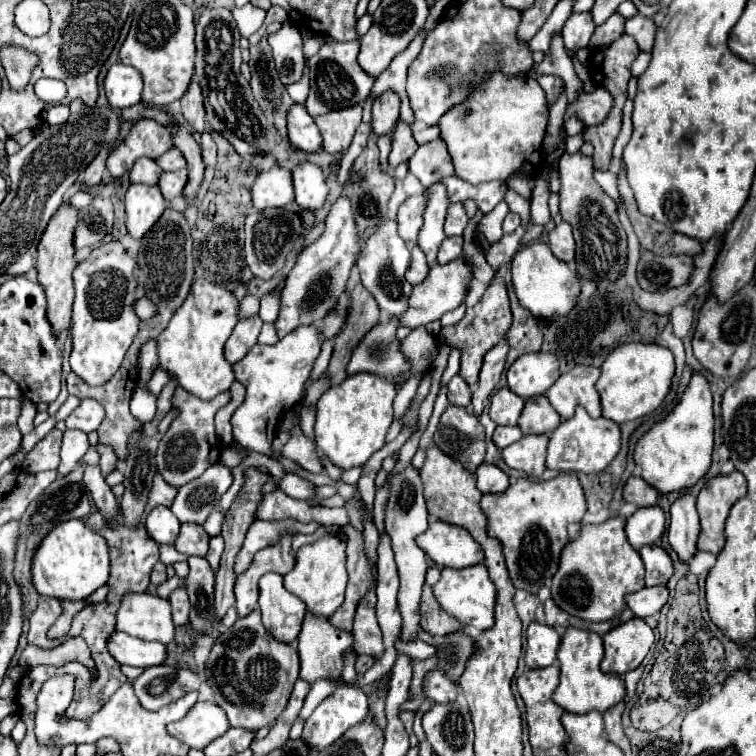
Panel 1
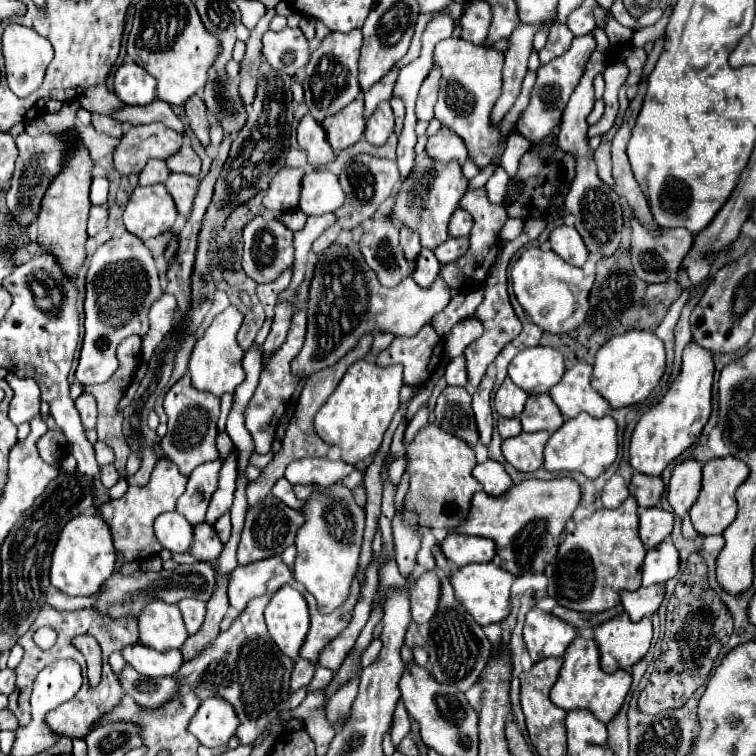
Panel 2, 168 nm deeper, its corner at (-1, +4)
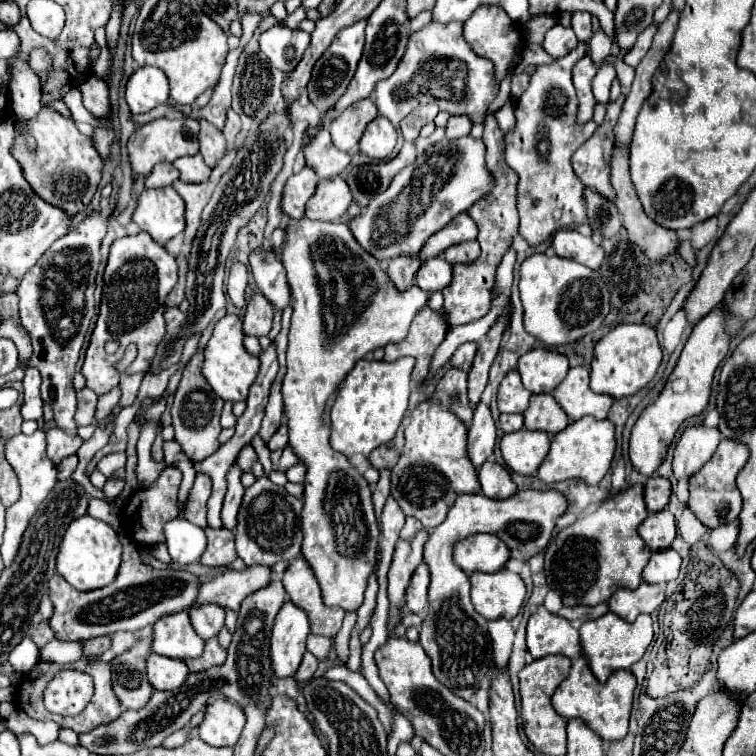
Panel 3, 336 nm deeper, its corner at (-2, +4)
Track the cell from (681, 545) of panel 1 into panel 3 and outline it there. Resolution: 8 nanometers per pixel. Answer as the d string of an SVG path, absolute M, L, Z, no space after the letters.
M704 424L686 426L680 436L680 442L674 450L674 474L676 478L690 478L698 472L714 454L722 436L718 428L708 428Z

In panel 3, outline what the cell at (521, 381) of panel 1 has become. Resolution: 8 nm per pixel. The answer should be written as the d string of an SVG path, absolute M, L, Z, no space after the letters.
M536 348L518 360L518 372L526 390L532 394L550 394L568 372L568 358L552 350Z

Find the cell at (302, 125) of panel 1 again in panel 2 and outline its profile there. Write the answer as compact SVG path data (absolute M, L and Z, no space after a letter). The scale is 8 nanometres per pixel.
M305 114L297 126L297 142L307 152L307 160L313 168L325 166L335 160L331 146L327 144L327 136L319 122L311 114Z

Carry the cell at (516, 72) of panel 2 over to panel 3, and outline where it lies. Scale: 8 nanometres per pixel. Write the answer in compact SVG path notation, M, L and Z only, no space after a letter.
M490 114L486 118L486 128L484 128L482 140L486 144L486 166L494 174L496 186L494 186L494 190L488 196L484 196L482 200L472 204L472 208L468 208L468 214L472 216L472 220L480 228L478 242L480 242L482 254L472 264L456 264L450 286L442 290L442 294L444 294L444 310L448 314L450 326L460 326L460 324L468 324L468 322L480 320L490 310L496 268L498 268L502 256L512 248L514 238L518 236L518 212L516 212L518 176L504 162L504 132L500 130L494 114Z

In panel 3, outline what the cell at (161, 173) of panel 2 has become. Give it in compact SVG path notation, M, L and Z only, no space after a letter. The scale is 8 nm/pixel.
M160 162L154 166L154 170L150 172L150 176L146 178L146 188L164 188L164 186L172 186L178 180L178 172L174 168L174 164L170 162Z

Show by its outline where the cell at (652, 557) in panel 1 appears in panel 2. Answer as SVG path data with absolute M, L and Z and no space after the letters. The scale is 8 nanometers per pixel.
M667 538L659 546L647 550L641 570L643 570L643 586L665 584L667 580L671 580L679 570L679 554L673 542Z

